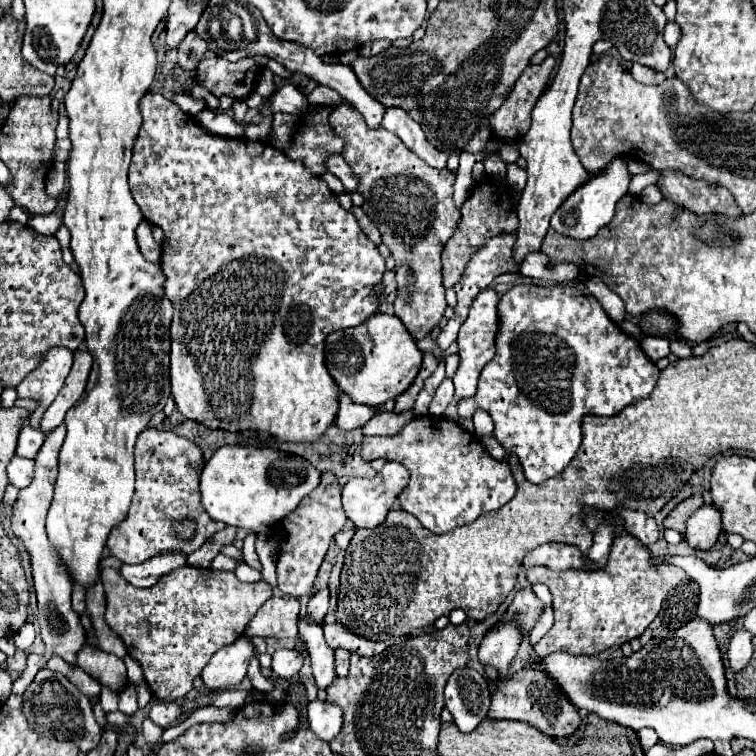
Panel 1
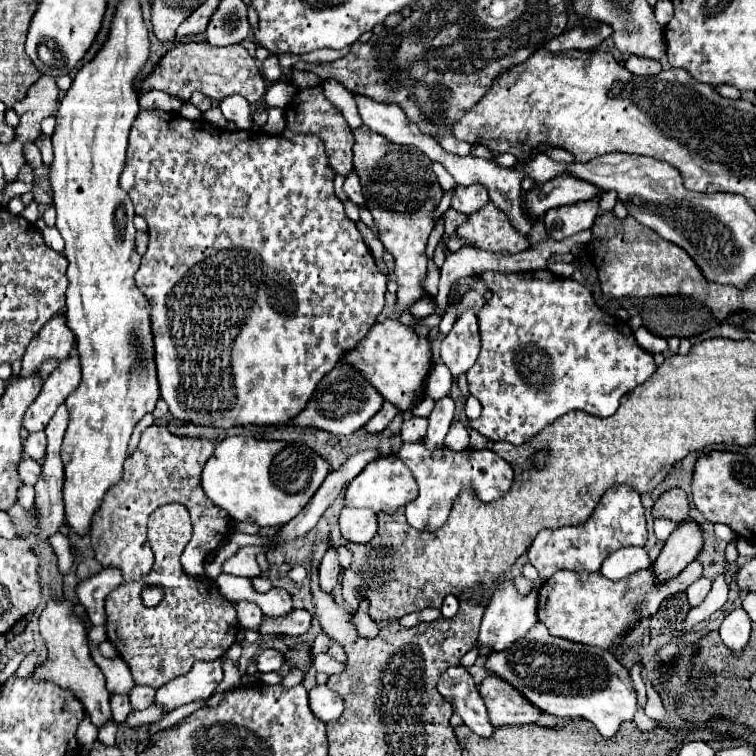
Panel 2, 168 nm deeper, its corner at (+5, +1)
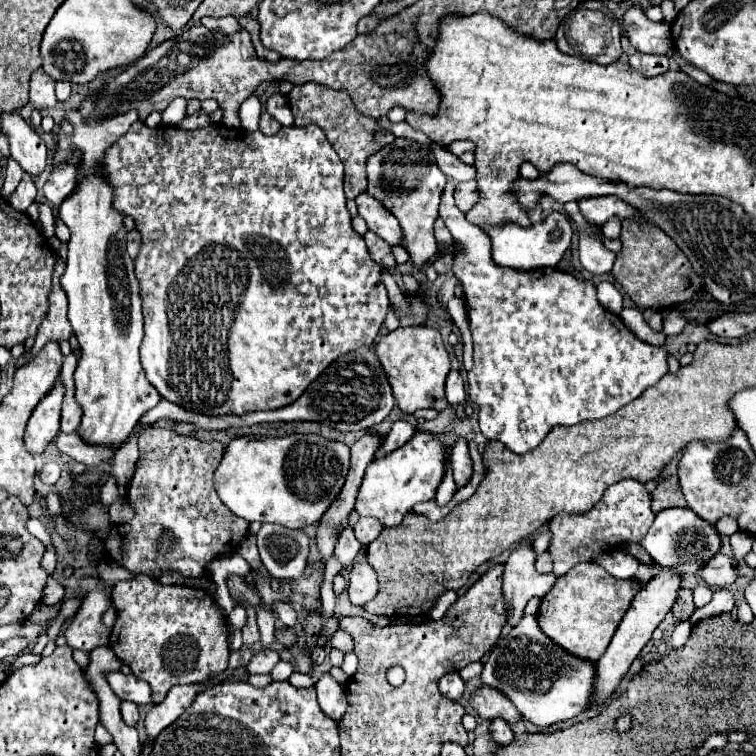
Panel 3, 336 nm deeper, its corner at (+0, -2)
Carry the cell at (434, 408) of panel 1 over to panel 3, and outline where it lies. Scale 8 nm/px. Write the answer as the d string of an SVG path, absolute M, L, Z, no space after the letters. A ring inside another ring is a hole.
M451 370L447 374L447 382L445 382L445 396L449 404L465 404L467 392L465 392L465 382L461 378L461 374L457 370Z

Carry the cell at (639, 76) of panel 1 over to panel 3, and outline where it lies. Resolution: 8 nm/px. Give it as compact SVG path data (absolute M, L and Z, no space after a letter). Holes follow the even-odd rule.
M635 52L629 56L629 64L643 76L659 76L669 70L669 58L667 56L653 56L653 54L641 54Z

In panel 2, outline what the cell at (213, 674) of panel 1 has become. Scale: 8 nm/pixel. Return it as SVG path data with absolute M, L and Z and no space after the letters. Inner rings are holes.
M220 659L212 663L194 663L194 667L186 675L168 681L156 691L154 705L162 707L164 713L170 713L176 707L192 703L196 699L208 699L214 693L216 685L222 681L222 677L224 673Z

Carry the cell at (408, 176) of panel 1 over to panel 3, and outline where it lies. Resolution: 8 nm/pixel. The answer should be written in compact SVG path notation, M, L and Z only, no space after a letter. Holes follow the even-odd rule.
M395 138L389 146L383 146L367 160L367 192L379 200L397 220L403 232L401 244L409 252L413 268L425 266L437 254L437 242L433 236L433 222L439 216L439 198L445 188L445 176L437 168L437 162L427 144L419 144L409 138Z

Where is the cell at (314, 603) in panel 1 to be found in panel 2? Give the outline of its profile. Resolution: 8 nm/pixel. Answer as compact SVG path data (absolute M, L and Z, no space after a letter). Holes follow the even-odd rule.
M330 547L320 563L320 587L324 587L324 591L330 593L338 581L340 571L342 571L342 567L338 563L338 553L334 547Z

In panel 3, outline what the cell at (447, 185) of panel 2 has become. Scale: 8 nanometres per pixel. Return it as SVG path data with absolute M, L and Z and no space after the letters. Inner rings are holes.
M449 182L443 190L441 196L441 204L439 204L439 216L443 218L445 226L449 228L455 246L459 248L459 252L455 254L455 266L453 266L453 274L459 278L459 282L463 284L465 290L465 304L467 304L467 316L469 316L469 326L471 326L471 334L473 334L473 370L469 372L469 398L471 402L475 402L479 406L479 428L483 432L485 438L489 440L499 440L503 442L509 450L513 450L515 454L525 454L529 450L533 450L535 446L539 446L543 442L543 438L547 436L547 432L555 426L555 424L563 424L563 426L573 426L585 420L599 420L605 418L609 414L615 414L619 408L623 408L625 404L633 402L637 396L641 396L647 388L651 388L665 372L667 372L667 352L663 346L653 346L647 342L641 342L633 332L629 332L629 328L621 322L619 316L615 316L613 312L605 310L599 302L597 302L597 292L595 286L591 282L581 282L577 280L573 274L569 272L561 272L557 268L537 268L537 270L509 270L503 266L497 266L491 258L491 246L489 246L489 234L485 234L483 228L477 228L473 224L467 222L465 214L455 206L453 200L453 190L455 186Z

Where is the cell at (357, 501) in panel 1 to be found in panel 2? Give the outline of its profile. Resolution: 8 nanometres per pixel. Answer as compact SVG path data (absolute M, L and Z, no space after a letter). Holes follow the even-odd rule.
M386 455L376 459L376 463L368 463L360 471L360 475L346 487L346 507L366 507L374 513L394 513L412 499L416 499L418 487L412 477L412 471L402 463L398 455Z

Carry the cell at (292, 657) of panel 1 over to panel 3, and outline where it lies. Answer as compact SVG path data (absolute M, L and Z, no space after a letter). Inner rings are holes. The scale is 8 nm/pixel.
M265 648L251 658L251 662L247 664L247 670L249 674L269 674L279 660L281 660L279 652L275 652L273 648Z

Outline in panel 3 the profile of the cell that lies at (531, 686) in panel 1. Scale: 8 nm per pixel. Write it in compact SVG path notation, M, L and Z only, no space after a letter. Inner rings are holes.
M481 686L479 690L475 690L469 704L485 720L503 718L509 724L517 724L523 720L521 714L517 714L513 702L509 702L499 690L493 690L491 686Z

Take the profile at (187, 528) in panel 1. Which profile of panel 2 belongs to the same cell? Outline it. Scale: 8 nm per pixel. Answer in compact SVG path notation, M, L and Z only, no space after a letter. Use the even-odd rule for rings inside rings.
M180 505L158 507L148 519L148 541L150 541L150 547L154 553L154 565L152 565L152 571L144 577L144 581L162 585L166 591L164 599L156 607L146 607L142 603L140 593L142 593L144 585L140 583L140 579L138 581L124 581L106 597L108 641L116 647L118 655L128 663L136 685L148 685L148 687L158 689L164 683L176 679L178 675L188 673L196 661L220 659L236 641L238 619L236 619L234 605L220 595L214 579L192 579L192 577L184 575L184 571L180 567L178 559L180 559L180 553L184 551L188 539L192 537L190 531L192 531L192 525L188 519L188 511Z

